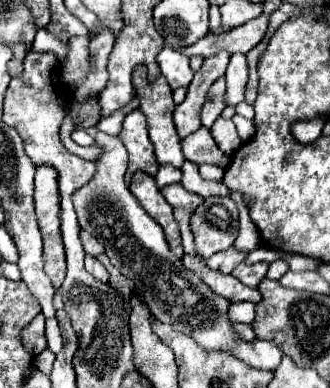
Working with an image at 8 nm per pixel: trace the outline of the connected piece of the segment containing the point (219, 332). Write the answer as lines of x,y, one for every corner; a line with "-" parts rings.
90,127
88,133
96,139
96,145
100,145
104,153
96,161
98,173
94,175
94,181
90,181
86,189
78,189
74,195
74,209
82,229
94,233
94,237
106,245
106,255
110,257
112,265
116,265
122,275
130,277
136,289
144,293
144,301
154,317
174,325
174,329
182,333
190,333
204,349
230,349
238,359
252,365
254,369
276,371
284,355
282,349
272,341
256,339
252,343
244,343
234,337
232,323
226,315
230,303
224,297
212,293
212,289
208,289
198,275
184,269
182,261
170,253
162,227
152,217
148,217
144,209
140,209
138,201
128,191
124,181
128,163
124,143
118,137
98,131
96,127

